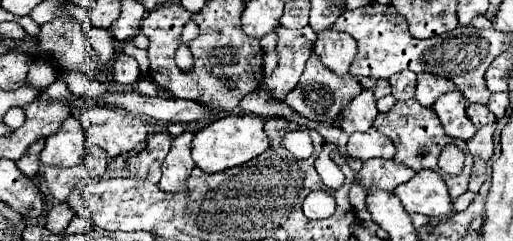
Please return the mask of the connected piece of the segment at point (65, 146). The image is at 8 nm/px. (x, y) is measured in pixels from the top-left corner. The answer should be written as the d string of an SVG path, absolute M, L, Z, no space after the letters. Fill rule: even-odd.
M69 116L61 130L45 138L45 148L41 150L41 162L51 166L75 166L85 156L85 132L77 116Z

